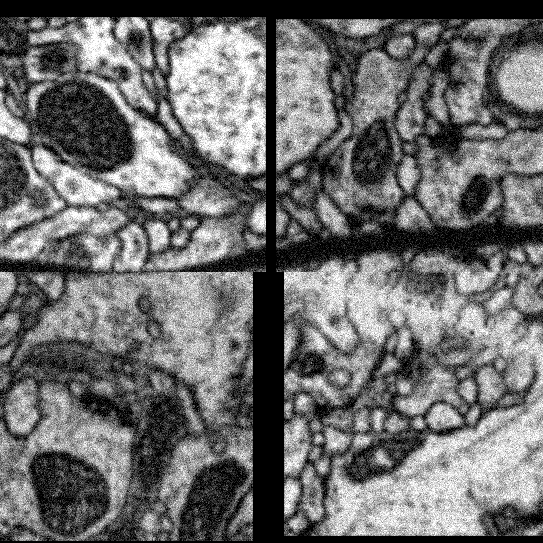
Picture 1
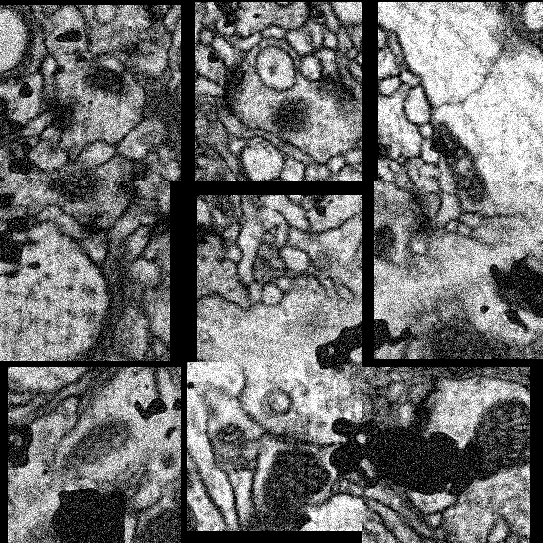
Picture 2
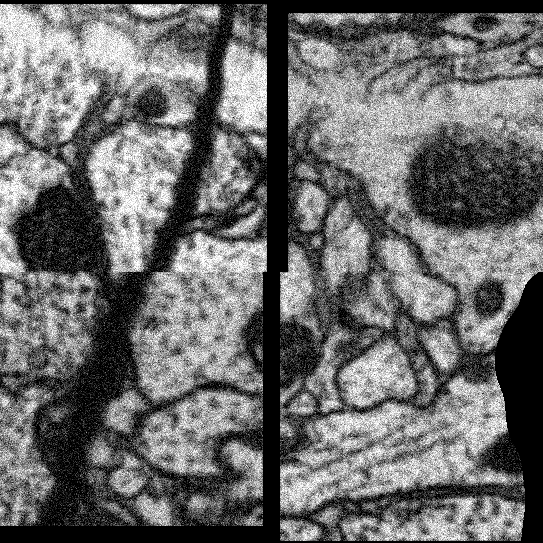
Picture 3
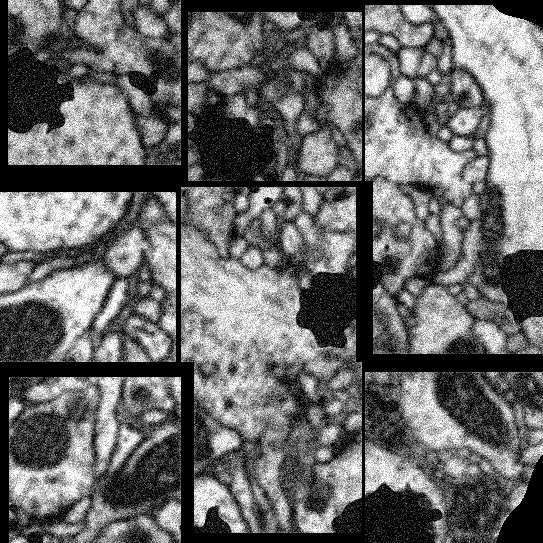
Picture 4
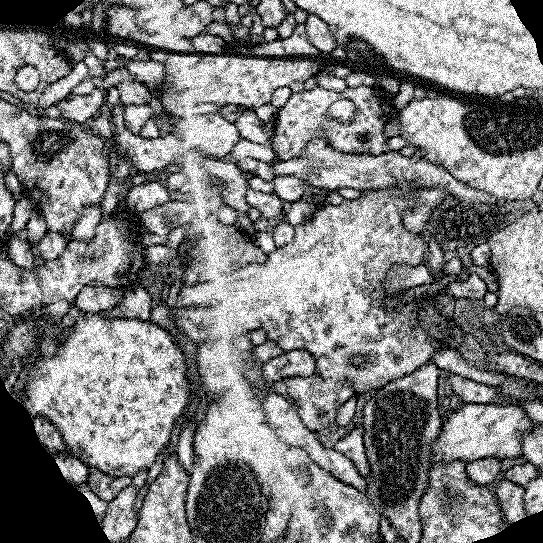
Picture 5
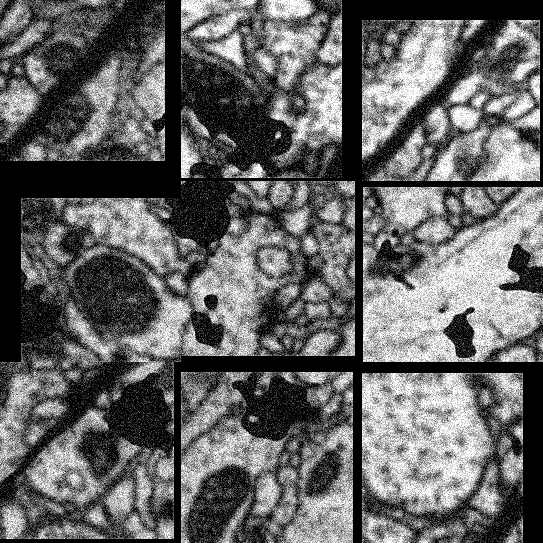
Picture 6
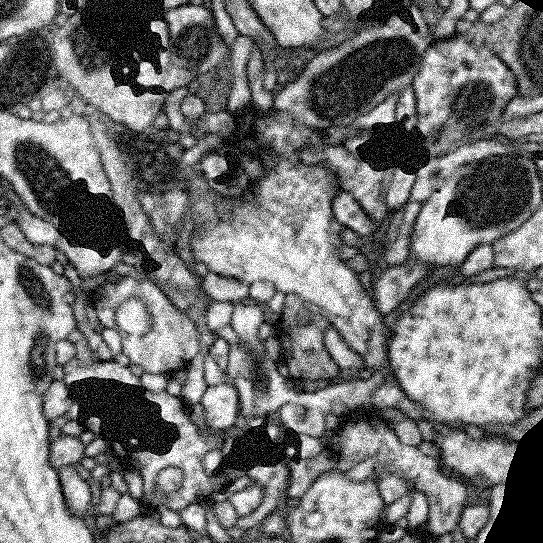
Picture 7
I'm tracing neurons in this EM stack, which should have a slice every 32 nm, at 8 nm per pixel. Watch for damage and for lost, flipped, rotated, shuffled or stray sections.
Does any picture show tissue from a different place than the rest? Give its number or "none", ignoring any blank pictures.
3

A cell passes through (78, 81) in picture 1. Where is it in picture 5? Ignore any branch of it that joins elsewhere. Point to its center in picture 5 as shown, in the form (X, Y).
(226, 510)

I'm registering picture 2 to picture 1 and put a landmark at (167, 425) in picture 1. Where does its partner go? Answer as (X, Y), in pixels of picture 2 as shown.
(461, 338)

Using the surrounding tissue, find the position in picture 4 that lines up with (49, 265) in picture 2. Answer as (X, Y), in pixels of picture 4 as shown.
(103, 124)

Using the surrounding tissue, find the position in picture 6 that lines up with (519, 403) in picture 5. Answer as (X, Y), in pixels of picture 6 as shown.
(1, 16)

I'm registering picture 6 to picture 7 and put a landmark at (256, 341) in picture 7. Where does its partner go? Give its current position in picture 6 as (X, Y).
(472, 74)

